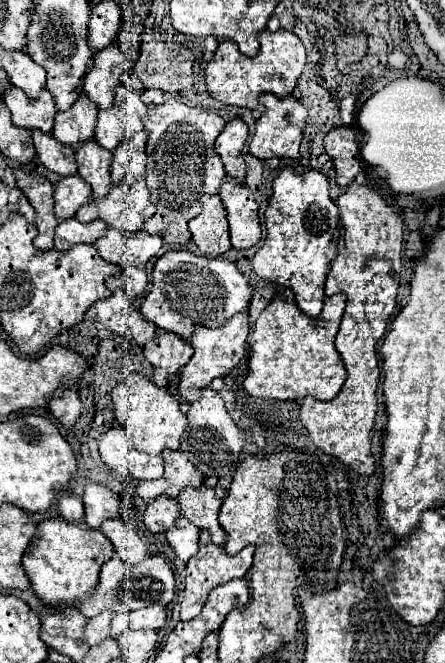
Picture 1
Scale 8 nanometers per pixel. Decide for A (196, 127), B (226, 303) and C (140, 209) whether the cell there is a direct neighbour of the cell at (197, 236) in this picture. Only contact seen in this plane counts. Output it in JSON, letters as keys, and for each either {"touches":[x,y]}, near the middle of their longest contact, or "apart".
{"A":{"touches":[199,213]},"B":{"touches":[214,256]},"C":"apart"}

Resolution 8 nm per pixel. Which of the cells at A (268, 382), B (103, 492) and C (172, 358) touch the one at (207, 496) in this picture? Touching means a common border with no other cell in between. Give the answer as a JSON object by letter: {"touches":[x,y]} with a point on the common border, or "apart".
{"A":"apart","B":"apart","C":"apart"}

